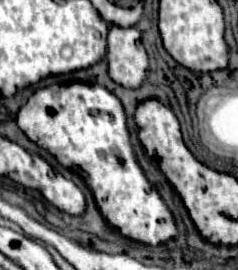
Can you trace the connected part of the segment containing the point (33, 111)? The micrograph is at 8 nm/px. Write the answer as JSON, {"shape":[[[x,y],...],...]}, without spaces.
{"shape":[[[72,82],[35,90],[27,100],[27,104],[19,110],[17,124],[31,142],[45,148],[49,154],[53,154],[65,168],[77,168],[85,174],[85,182],[95,196],[99,212],[103,214],[107,224],[113,226],[121,236],[147,246],[157,246],[171,240],[177,234],[177,226],[169,208],[165,206],[159,192],[147,182],[141,166],[135,160],[135,154],[129,142],[127,124],[125,124],[123,104],[107,88],[99,84]]]}

